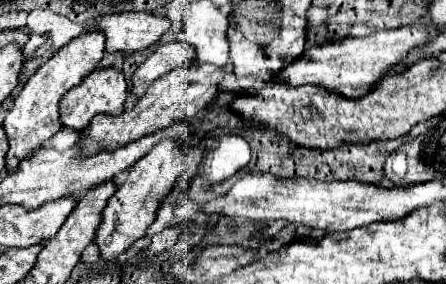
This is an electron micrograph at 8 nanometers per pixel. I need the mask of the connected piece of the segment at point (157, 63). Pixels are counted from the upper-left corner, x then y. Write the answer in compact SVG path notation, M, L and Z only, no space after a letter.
M167 42L161 44L133 74L133 94L143 96L143 92L149 88L151 82L161 78L163 74L171 72L177 66L191 64L195 56L195 48L185 42Z

